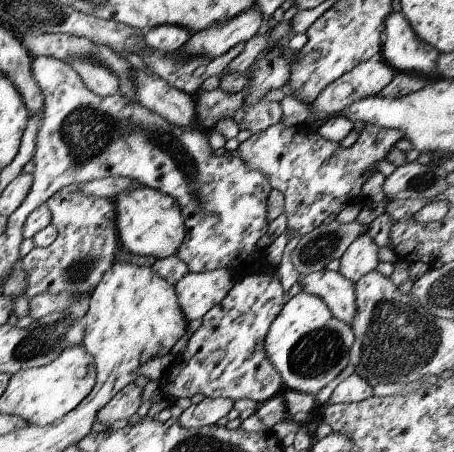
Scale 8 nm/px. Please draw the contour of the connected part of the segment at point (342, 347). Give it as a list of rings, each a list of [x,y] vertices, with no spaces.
[[[305,291],[283,305],[265,339],[270,363],[278,370],[285,390],[317,395],[351,363],[355,337],[350,324],[335,318],[317,296]]]

